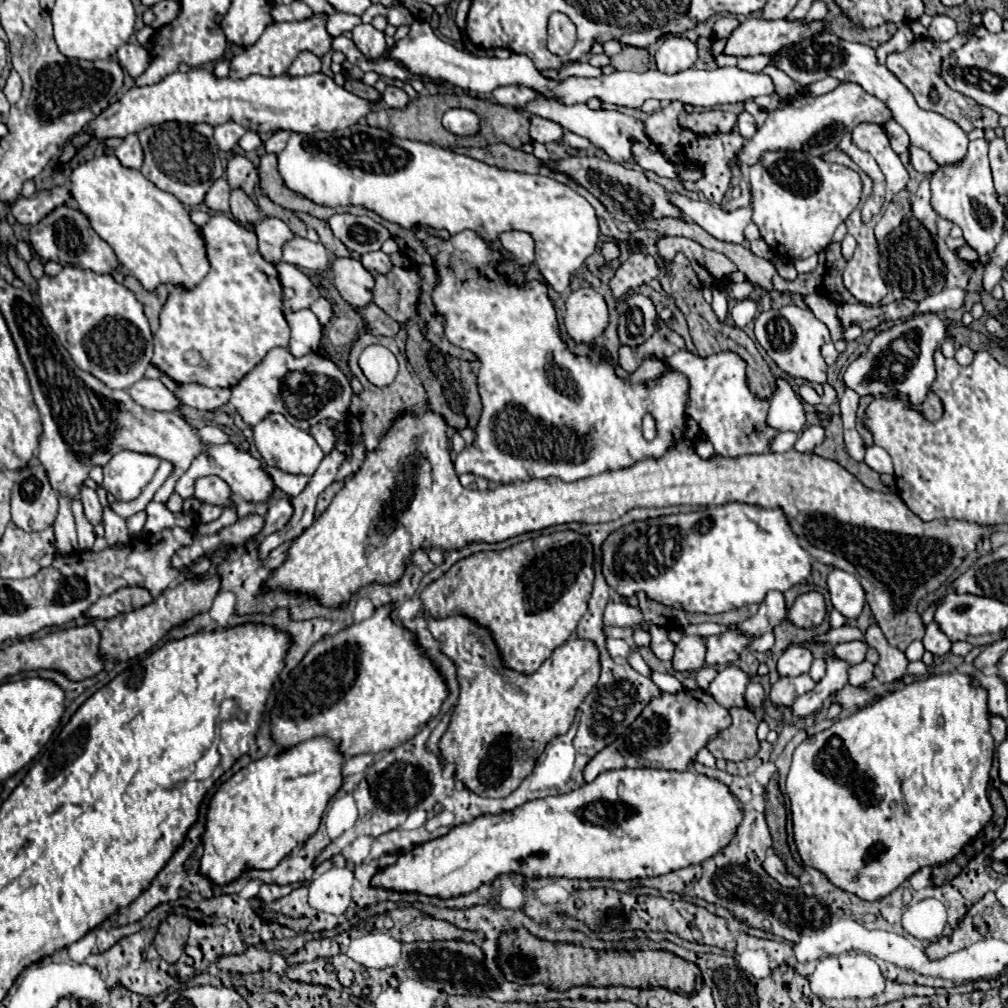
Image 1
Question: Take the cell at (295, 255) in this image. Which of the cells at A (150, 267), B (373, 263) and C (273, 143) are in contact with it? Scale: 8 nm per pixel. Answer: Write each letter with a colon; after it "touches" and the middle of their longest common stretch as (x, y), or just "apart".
A: apart
B: apart
C: apart

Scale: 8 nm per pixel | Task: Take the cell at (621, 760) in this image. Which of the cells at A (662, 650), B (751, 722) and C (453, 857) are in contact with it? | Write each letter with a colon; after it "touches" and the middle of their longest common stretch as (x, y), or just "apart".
A: apart
B: touches (723, 729)
C: touches (637, 768)

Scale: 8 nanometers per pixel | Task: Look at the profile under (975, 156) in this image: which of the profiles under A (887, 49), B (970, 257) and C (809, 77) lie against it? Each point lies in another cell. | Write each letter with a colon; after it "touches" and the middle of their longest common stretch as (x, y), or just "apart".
A: apart
B: touches (974, 249)
C: touches (960, 160)

